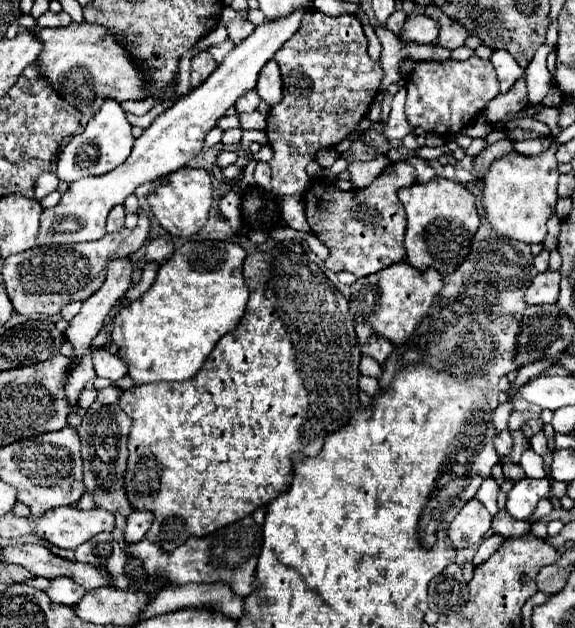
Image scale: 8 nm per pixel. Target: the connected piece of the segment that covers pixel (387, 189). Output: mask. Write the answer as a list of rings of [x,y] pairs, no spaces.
[[[396,162],[390,164],[370,186],[342,192],[328,186],[322,180],[312,180],[312,188],[304,194],[306,198],[306,218],[312,232],[330,248],[330,258],[326,268],[332,272],[348,270],[354,276],[370,276],[374,272],[402,262],[404,254],[404,230],[406,212],[398,200],[398,190],[416,184],[416,174],[412,164]]]

